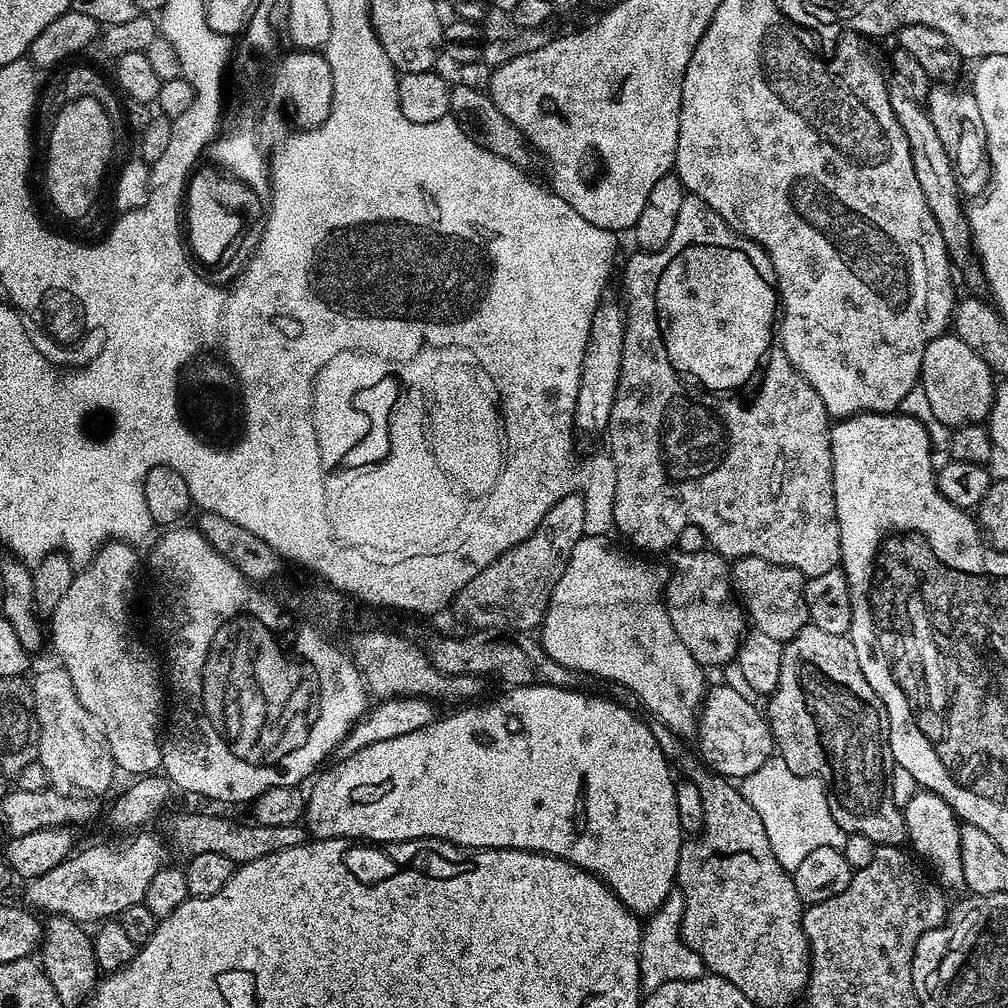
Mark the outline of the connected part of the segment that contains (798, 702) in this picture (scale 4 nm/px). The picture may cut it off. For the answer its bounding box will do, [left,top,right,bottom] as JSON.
[766,623,908,846]

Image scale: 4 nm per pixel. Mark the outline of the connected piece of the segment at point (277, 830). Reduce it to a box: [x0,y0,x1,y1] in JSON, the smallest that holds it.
[168,812,309,866]

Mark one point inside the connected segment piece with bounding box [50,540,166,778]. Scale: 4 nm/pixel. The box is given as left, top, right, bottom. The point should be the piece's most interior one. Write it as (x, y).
(115, 676)

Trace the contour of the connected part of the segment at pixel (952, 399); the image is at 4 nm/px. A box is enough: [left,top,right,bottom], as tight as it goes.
[918,334,997,430]

